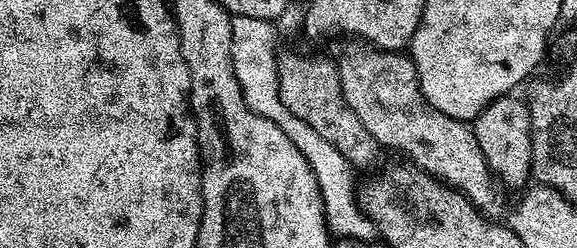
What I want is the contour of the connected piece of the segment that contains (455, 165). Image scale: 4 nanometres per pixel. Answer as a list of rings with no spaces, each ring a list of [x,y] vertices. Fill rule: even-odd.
[[[362,47],[359,53],[350,53],[343,61],[337,62],[340,75],[340,87],[344,91],[344,99],[348,99],[348,107],[356,111],[356,119],[368,127],[368,131],[378,140],[383,150],[395,149],[403,153],[405,160],[415,169],[422,169],[429,177],[442,182],[443,185],[462,193],[464,198],[482,213],[489,213],[498,199],[496,179],[480,151],[473,128],[465,121],[457,121],[444,111],[436,111],[428,99],[420,91],[420,83],[416,75],[416,67],[409,56],[402,51],[387,51],[373,47]]]

